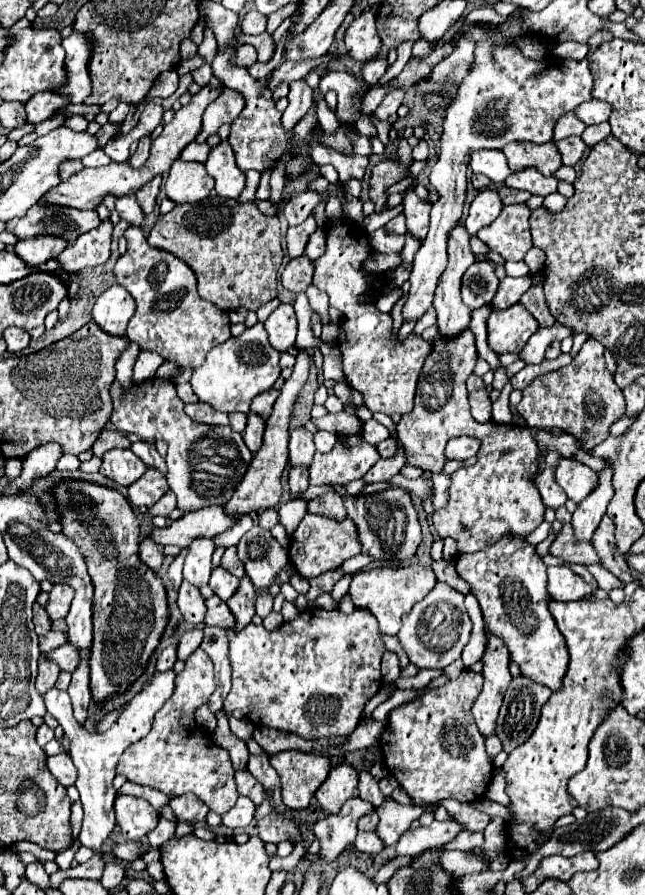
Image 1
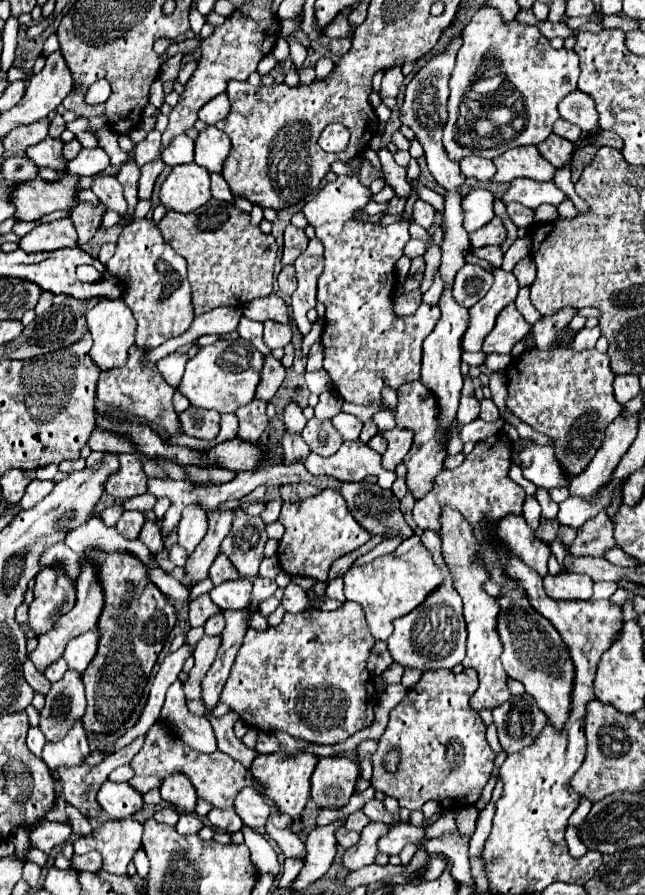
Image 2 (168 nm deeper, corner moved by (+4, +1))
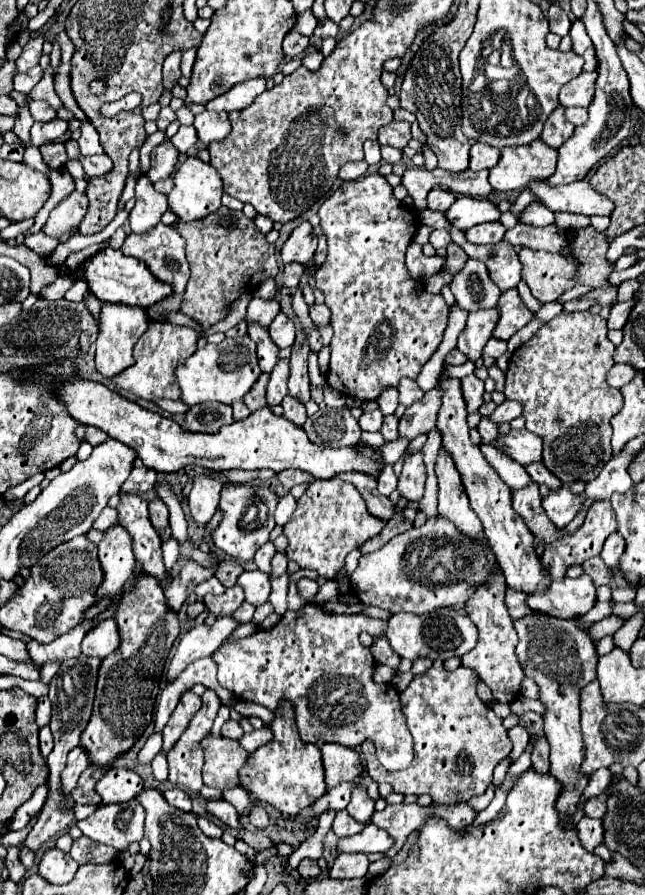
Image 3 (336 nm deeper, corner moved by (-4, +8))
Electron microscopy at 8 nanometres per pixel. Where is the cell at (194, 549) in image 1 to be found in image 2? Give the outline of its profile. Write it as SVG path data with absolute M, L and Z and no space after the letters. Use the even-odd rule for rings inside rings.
M196 504L184 508L184 516L178 522L178 544L184 546L188 552L192 552L206 534L206 522L208 522L208 514L204 508Z

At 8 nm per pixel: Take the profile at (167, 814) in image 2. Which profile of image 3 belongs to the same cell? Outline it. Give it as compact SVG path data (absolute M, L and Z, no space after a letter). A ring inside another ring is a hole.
M176 787L166 789L166 791L164 791L164 799L166 799L170 805L174 805L176 809L182 809L182 811L192 811L192 801L190 801L190 795L188 795L188 793L184 793L182 789L176 789Z

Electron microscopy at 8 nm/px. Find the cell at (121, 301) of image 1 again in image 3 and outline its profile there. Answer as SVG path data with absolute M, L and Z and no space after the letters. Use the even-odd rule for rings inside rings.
M104 303L100 309L100 327L96 339L96 369L104 377L114 377L132 365L132 347L148 327L148 315L142 307L130 307L124 303Z

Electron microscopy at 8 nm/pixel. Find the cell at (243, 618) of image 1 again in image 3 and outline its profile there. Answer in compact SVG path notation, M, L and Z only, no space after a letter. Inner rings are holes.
M206 689L202 695L202 707L192 717L188 729L180 737L180 741L174 745L174 749L168 753L168 765L170 765L170 783L174 787L180 787L190 793L198 793L202 789L202 749L200 741L206 737L206 733L212 729L214 717L220 709L222 701L216 695L216 691Z

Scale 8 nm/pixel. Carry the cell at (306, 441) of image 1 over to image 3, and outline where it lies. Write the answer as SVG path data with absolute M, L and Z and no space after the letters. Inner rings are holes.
M304 341L302 345L294 345L292 357L290 357L290 381L288 381L288 395L296 397L300 403L308 403L310 401L310 379L308 379L308 367L306 367L306 359L308 359L308 341Z

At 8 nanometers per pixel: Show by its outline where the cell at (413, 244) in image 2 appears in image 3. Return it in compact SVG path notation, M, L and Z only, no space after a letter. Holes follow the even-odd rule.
M434 229L432 235L430 235L430 245L432 245L434 249L446 247L450 241L452 241L452 239L450 239L450 235L448 235L446 229Z

